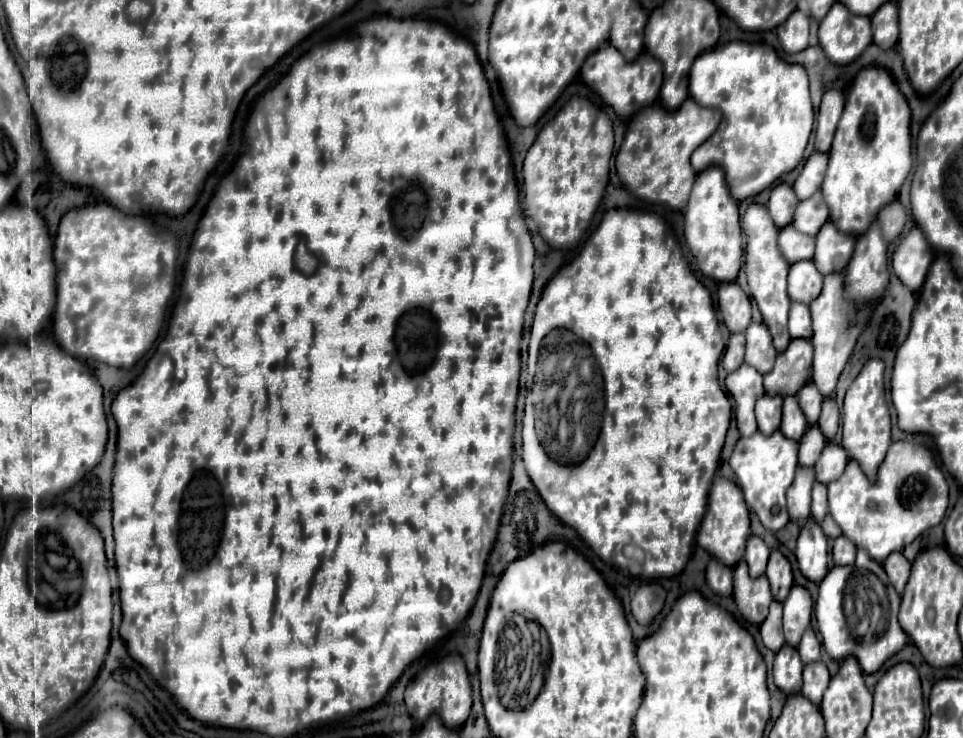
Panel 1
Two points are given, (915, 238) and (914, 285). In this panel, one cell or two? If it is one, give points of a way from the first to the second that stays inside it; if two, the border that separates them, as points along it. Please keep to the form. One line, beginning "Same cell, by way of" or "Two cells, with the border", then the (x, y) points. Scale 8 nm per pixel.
Same cell, by way of (911, 280)

